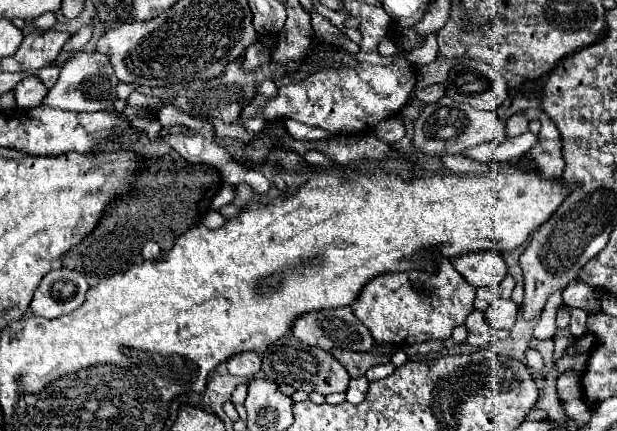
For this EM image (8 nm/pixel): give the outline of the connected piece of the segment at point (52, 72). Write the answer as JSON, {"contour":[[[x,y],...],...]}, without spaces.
{"contour":[[[48,66],[48,68],[42,68],[42,70],[28,72],[28,76],[38,76],[48,86],[48,89],[51,89],[58,80],[58,66]]]}

